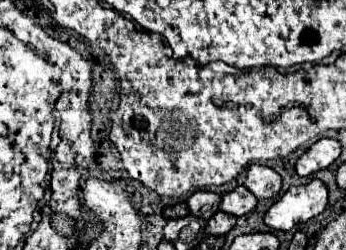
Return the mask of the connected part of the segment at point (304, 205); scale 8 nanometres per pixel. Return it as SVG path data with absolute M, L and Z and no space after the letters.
M312 180L306 186L292 186L264 216L266 226L272 230L288 232L296 224L324 212L328 204L328 190L320 180Z

